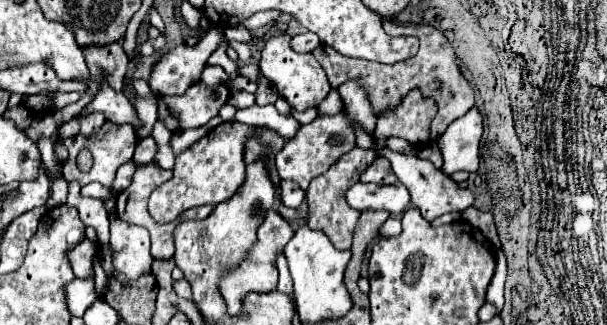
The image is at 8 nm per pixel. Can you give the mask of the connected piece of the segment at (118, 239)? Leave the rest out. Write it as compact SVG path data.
M115 211L109 213L111 237L109 243L115 251L115 267L129 279L137 279L151 269L153 257L149 255L149 233L143 227L133 227L121 221Z

